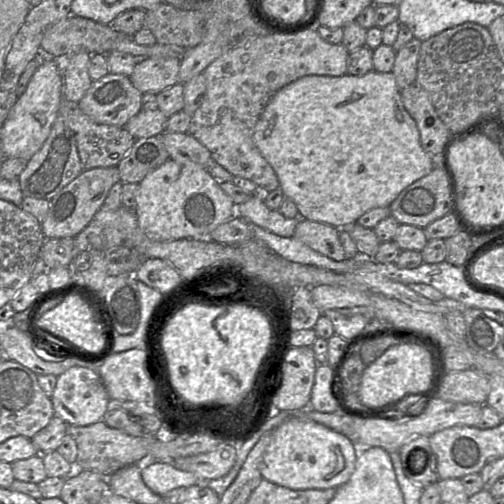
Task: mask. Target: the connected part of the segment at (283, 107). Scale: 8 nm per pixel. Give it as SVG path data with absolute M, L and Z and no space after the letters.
M371 70L364 75L344 74L342 76L303 76L279 89L268 101L254 127L253 141L262 156L271 165L279 180L279 187L285 197L297 206L301 219L321 222L337 229L349 228L358 218L372 208L389 207L408 186L433 170L433 158L425 152L420 142L420 133L415 120L404 107L401 90L392 72Z

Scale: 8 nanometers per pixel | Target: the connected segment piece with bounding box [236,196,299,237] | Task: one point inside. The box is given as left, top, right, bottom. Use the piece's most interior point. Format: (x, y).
(254, 211)

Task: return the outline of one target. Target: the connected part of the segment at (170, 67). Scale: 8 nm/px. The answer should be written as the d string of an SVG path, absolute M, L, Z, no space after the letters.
M147 58L136 64L131 82L142 94L159 94L179 82L179 58Z

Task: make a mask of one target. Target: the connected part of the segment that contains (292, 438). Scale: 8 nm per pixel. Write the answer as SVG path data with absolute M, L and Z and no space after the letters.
M290 419L272 432L272 440L260 463L262 478L292 490L338 488L354 472L353 442L344 434L324 425Z

